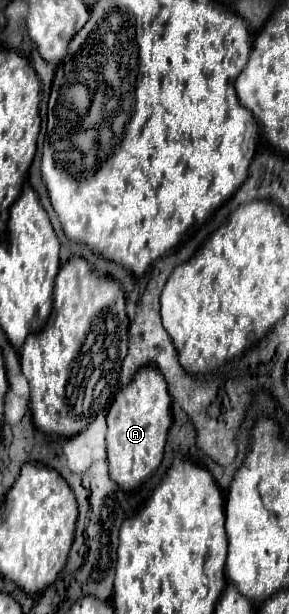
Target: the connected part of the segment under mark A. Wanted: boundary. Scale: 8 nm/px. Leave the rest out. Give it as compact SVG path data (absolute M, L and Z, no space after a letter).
M154 366L138 370L138 374L134 374L134 378L114 396L106 416L108 464L110 478L114 478L114 482L118 482L118 486L122 486L124 490L132 490L142 484L160 466L166 434L172 424L170 404L172 398L168 394L166 380Z

